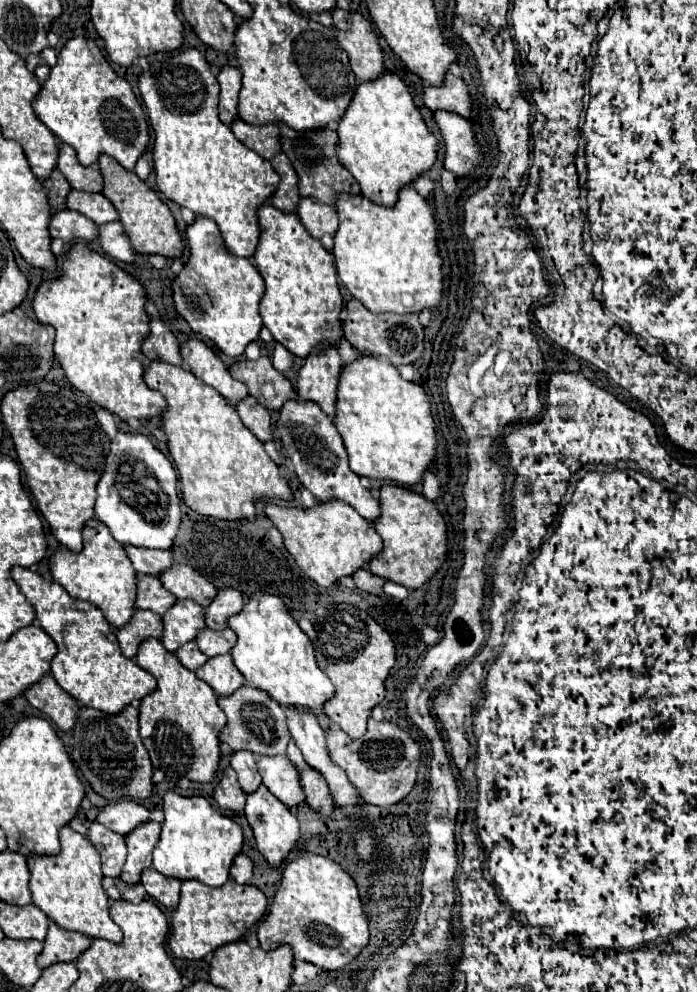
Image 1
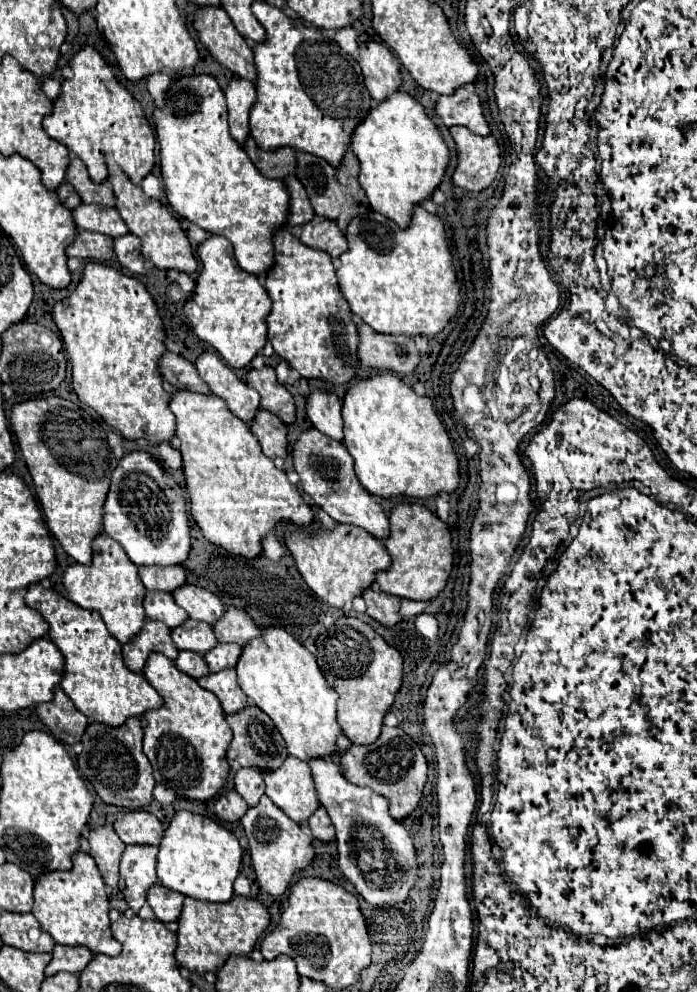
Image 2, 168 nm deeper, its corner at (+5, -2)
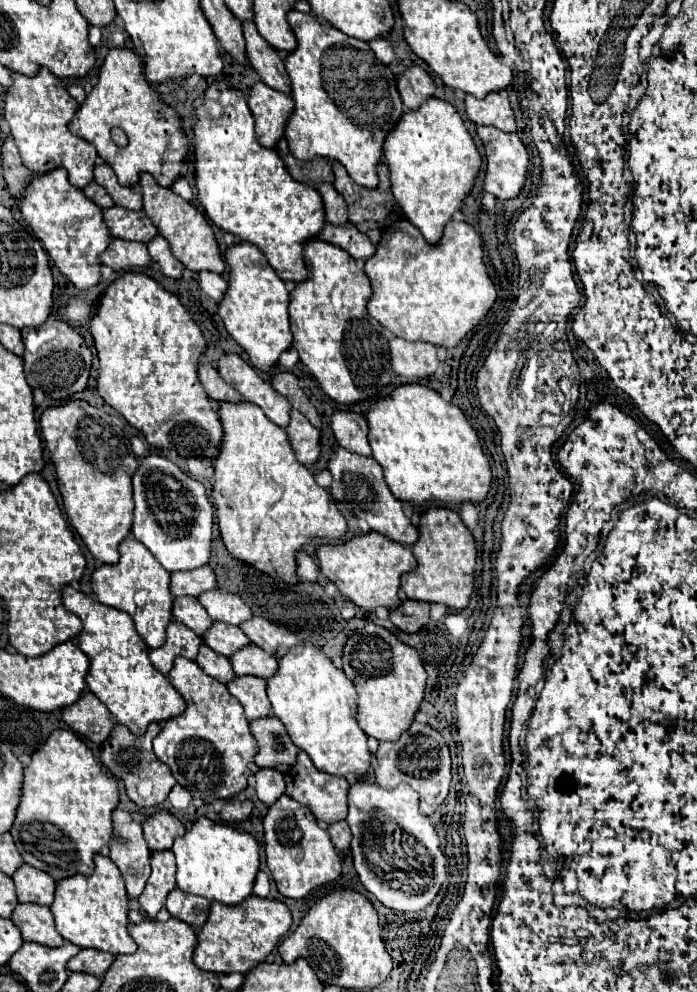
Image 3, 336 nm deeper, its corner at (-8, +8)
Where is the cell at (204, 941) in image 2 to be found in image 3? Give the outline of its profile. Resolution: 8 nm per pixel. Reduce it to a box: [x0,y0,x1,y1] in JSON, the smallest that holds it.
[194,896,292,974]

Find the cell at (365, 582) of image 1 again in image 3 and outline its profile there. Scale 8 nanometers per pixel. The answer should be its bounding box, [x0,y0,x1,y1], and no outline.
[390,600,430,634]

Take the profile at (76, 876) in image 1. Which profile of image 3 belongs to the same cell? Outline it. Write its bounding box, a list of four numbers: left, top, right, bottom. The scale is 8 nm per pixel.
[50,854,136,956]

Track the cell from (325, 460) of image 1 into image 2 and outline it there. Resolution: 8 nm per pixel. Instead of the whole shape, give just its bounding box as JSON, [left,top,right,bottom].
[291,426,389,540]

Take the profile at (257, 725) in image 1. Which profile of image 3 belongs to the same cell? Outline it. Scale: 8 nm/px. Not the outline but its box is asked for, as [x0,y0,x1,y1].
[250,716,300,774]

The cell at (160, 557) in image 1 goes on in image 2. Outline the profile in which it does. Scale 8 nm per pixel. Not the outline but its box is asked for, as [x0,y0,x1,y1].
[139,566,185,592]

